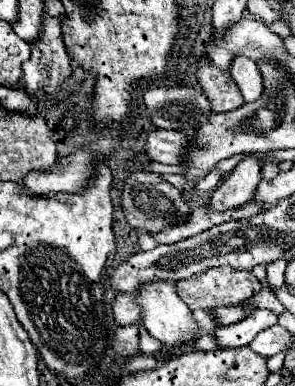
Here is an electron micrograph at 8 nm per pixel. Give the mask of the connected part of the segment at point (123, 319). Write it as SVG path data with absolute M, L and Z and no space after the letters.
M124 294L124 296L116 296L112 302L112 320L118 326L124 324L136 324L140 318L140 310L134 302L134 294Z

